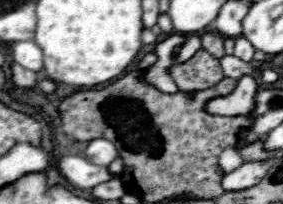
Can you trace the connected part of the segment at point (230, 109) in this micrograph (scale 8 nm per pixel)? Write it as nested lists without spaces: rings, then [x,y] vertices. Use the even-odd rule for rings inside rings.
[[[243,75],[239,85],[227,97],[217,97],[207,103],[207,111],[213,115],[251,115],[255,111],[257,83],[251,75]]]

